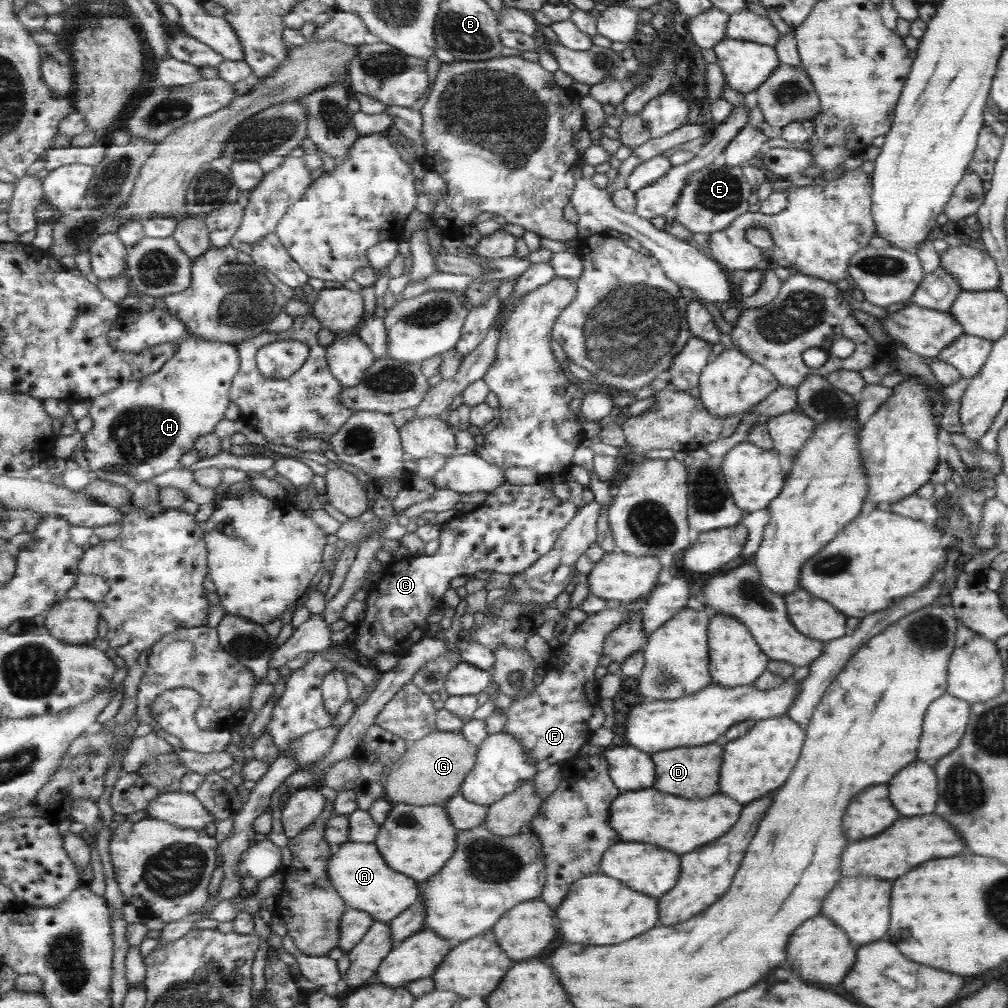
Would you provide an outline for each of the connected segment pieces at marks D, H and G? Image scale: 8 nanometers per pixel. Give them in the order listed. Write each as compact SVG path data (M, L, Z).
M705 744L699 748L680 747L671 752L659 752L652 755L657 764L657 782L655 788L675 796L687 798L705 798L717 794L717 772L721 764L721 746L719 744Z
M161 308L149 312L122 309L112 324L109 344L118 351L143 354L157 344L177 344L177 353L159 372L129 383L121 383L115 390L98 396L91 402L90 417L94 425L84 436L84 454L90 470L95 472L99 479L131 487L178 468L181 466L182 456L193 449L202 436L214 433L215 426L225 420L225 412L232 403L230 390L233 387L233 379L240 369L241 357L237 345L203 340L189 334L187 329L181 320Z
M435 731L421 740L408 741L408 753L391 770L387 780L386 796L391 803L427 806L446 802L461 793L463 782L475 770L479 760L479 747L471 744L462 731Z

